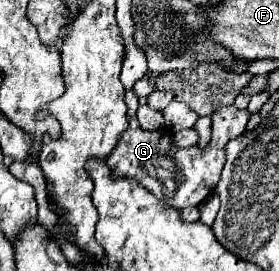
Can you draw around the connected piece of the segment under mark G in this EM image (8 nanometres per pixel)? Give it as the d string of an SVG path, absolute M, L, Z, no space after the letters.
M133 91L125 93L125 103L127 103L127 117L129 117L129 129L123 133L121 141L113 149L113 153L107 157L107 167L111 169L113 177L127 177L135 179L139 185L149 189L159 201L165 201L167 205L175 209L185 209L185 207L197 207L201 201L205 201L221 175L223 163L225 163L225 145L231 139L237 139L243 135L245 125L249 121L249 113L245 109L237 109L235 105L231 107L221 107L217 113L211 117L211 141L207 143L205 149L199 145L179 149L173 145L171 133L167 129L159 131L145 131L139 127L137 121L137 95Z

